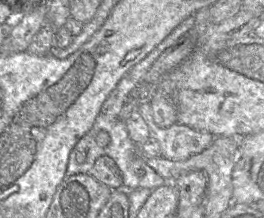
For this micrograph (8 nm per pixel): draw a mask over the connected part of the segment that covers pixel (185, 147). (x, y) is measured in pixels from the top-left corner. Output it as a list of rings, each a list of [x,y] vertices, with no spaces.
[[[141,102],[138,110],[147,121],[151,134],[161,146],[163,157],[182,161],[207,149],[215,136],[207,131],[195,130],[185,124],[176,123],[170,127],[157,124],[151,102]]]

